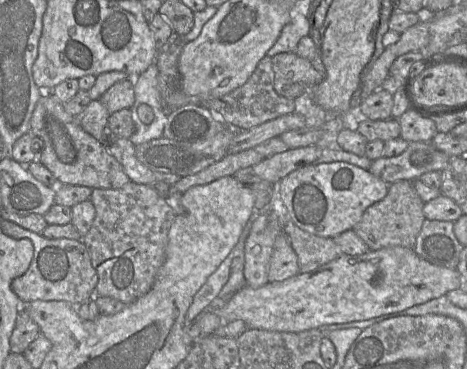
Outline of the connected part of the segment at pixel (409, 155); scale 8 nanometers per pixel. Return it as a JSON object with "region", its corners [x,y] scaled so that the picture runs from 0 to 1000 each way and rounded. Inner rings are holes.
{"region":[[[897,382],[876,388],[869,407],[844,425],[816,425],[797,436],[790,466],[818,485],[829,499],[859,488],[887,491],[910,469],[923,463],[949,463],[957,450],[964,425],[938,407],[923,382]]]}

